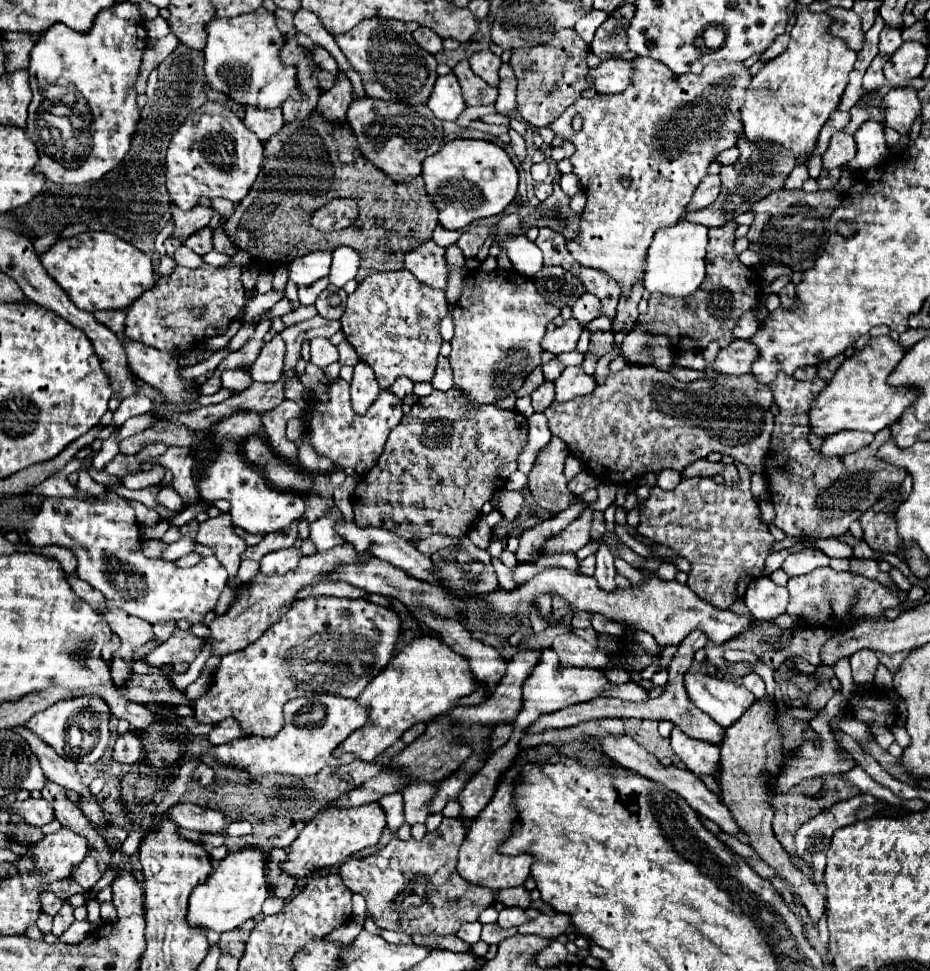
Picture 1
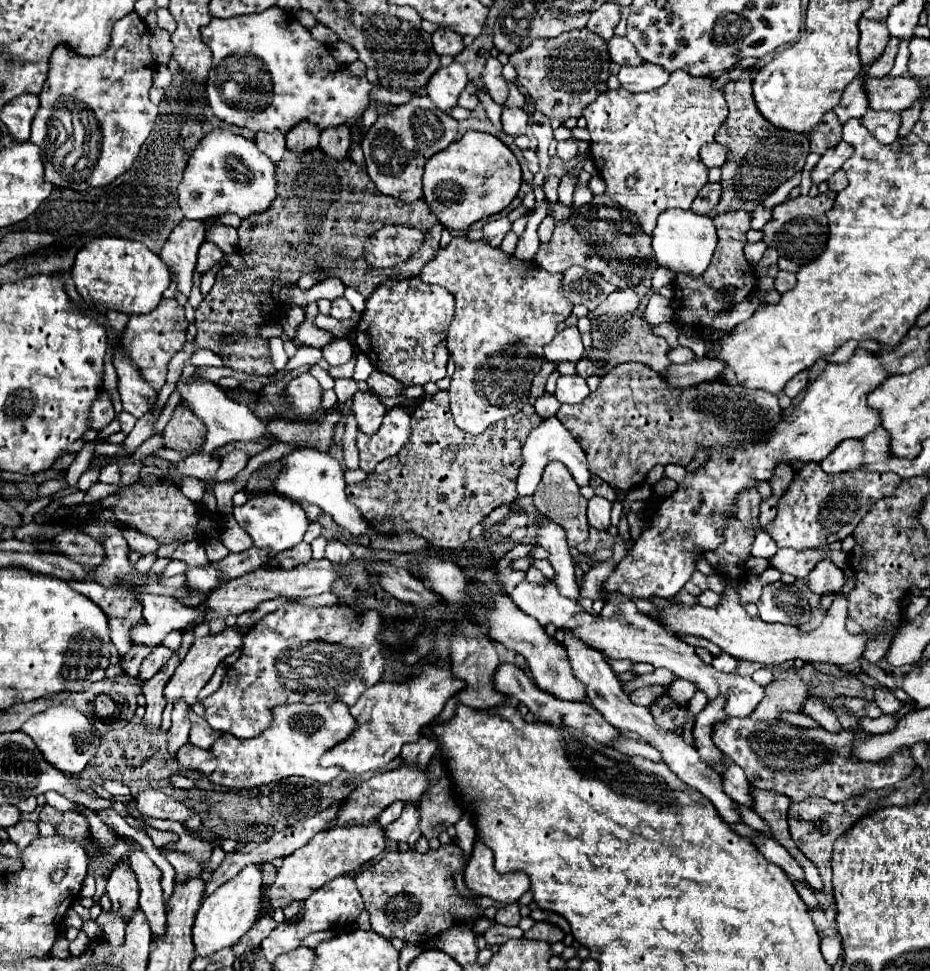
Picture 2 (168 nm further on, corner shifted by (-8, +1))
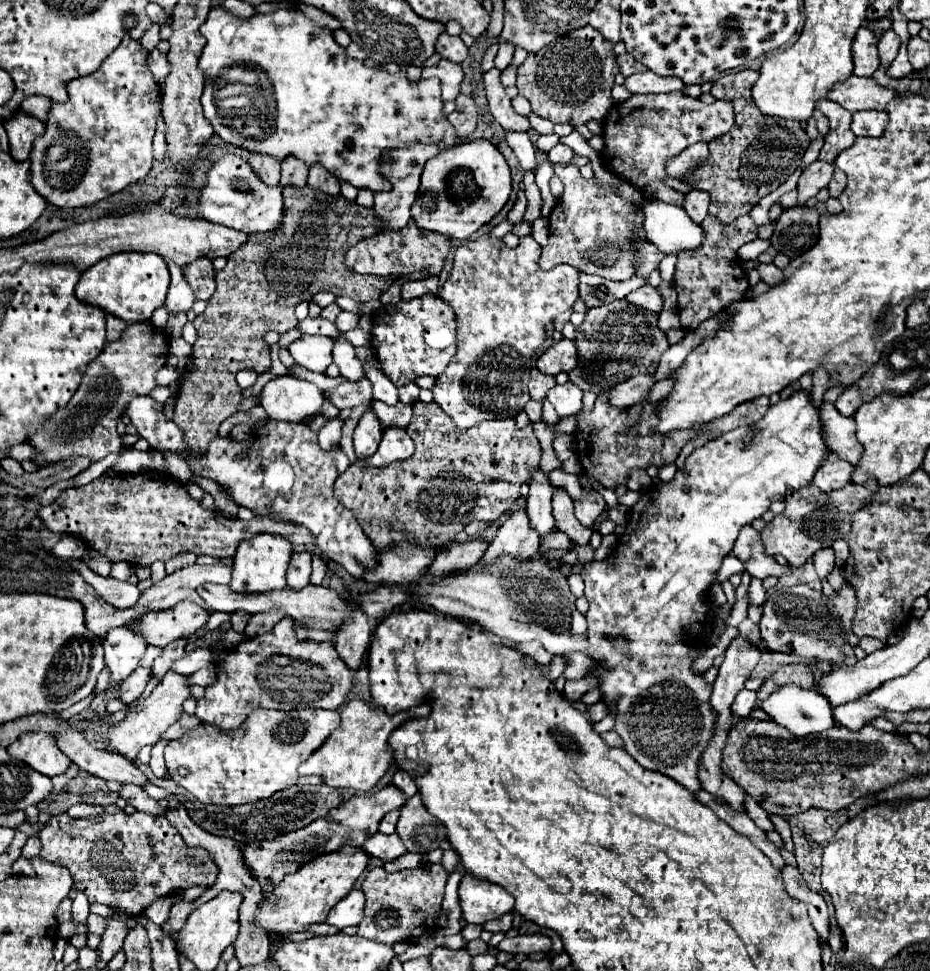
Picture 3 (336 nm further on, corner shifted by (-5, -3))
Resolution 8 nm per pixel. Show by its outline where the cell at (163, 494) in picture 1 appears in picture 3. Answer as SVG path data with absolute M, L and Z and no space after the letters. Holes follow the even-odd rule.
M144 471L134 475L102 475L86 487L66 489L60 497L56 497L50 505L44 505L36 513L44 525L58 535L76 535L84 539L84 543L108 557L112 563L124 561L136 567L150 567L154 561L168 561L178 553L194 553L194 555L210 555L210 557L234 557L236 547L242 539L254 537L254 533L272 533L286 537L294 545L312 545L314 535L298 527L294 523L274 521L272 517L252 517L250 521L242 521L236 517L226 517L220 511L208 511L200 505L200 501L192 499L186 487L168 473L160 471Z

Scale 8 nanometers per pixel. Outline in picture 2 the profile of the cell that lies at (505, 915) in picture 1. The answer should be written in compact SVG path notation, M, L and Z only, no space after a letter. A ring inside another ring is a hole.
M513 903L513 905L507 905L507 907L501 907L495 915L495 921L501 923L501 925L517 925L521 921L521 913L519 913L519 905Z

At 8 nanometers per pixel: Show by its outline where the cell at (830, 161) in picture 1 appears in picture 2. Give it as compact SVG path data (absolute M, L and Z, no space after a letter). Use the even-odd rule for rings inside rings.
M841 141L837 147L829 149L821 161L815 165L815 169L811 171L811 177L813 177L813 183L819 185L821 181L827 181L835 171L841 169L841 165L853 155L853 147L849 147L845 141Z

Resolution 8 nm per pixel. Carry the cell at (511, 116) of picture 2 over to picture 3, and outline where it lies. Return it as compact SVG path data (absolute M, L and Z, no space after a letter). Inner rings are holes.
M508 131L506 133L506 141L508 145L512 147L512 151L516 153L518 161L520 161L520 167L524 171L534 171L538 161L536 161L536 147L532 145L528 133L514 133L514 131Z

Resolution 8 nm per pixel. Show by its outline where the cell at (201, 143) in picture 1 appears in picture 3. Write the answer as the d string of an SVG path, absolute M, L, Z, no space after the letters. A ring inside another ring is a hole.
M224 155L208 171L208 181L202 187L200 217L212 223L220 223L244 233L256 231L276 231L282 225L282 189L272 189L264 185L250 165L238 155Z

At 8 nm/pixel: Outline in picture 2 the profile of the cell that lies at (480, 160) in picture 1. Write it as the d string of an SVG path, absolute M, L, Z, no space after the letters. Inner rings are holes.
M467 131L453 145L425 163L423 197L449 231L463 231L471 223L503 211L521 187L521 167L511 149L497 137L481 131Z

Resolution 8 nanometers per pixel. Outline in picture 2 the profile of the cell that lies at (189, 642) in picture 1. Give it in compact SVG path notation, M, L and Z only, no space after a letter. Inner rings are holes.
M159 645L145 661L143 661L143 665L141 665L141 673L139 673L139 677L141 679L151 679L163 665L165 665L165 661L169 661L169 657L173 655L173 649L169 649L169 647L165 647L165 645Z

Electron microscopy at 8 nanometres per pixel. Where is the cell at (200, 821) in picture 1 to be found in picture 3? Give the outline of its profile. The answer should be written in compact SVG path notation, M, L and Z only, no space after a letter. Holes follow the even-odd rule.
M124 783L124 785L120 787L118 795L120 795L122 799L126 799L126 803L130 803L130 805L132 805L134 809L138 809L138 811L144 811L144 813L150 813L150 815L166 813L166 809L162 809L162 807L158 805L158 801L156 801L156 799L148 797L148 795L146 795L146 791L144 791L142 787L126 785L126 783Z

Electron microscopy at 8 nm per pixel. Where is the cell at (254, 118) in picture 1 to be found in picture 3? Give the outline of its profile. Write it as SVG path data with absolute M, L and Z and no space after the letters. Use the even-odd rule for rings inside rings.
M250 152L248 155L248 163L254 169L254 173L258 173L258 177L270 185L276 187L280 183L280 162L275 157L269 155L258 155L258 153Z

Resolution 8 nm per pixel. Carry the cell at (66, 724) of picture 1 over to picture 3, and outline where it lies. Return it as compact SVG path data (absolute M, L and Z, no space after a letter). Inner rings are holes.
M26 733L8 747L8 753L46 777L64 773L70 767L70 759L58 749L50 733Z

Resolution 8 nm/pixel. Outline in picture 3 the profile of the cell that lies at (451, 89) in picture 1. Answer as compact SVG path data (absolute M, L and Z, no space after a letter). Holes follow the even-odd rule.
M440 59L434 67L424 67L422 77L438 77L442 83L442 101L454 101L460 93L460 81L464 79L464 71L458 63L450 63L448 59Z

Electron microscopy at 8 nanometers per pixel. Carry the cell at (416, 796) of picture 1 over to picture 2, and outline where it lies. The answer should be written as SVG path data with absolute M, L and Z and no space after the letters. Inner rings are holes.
M405 805L401 817L393 825L389 825L385 829L385 835L389 839L393 839L393 841L405 841L405 843L409 843L413 847L415 841L421 837L417 821L419 821L417 805Z

